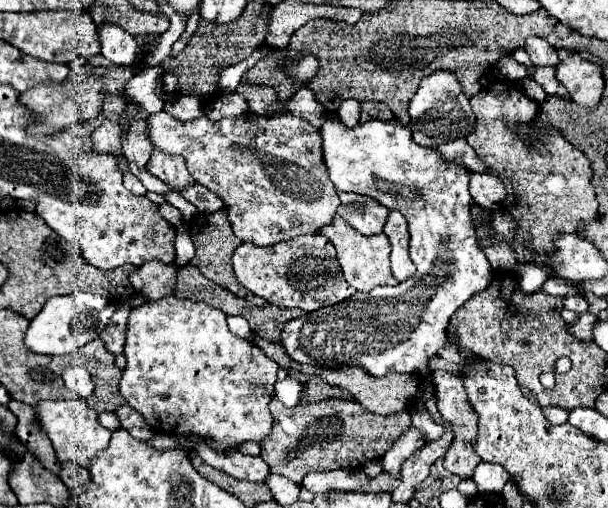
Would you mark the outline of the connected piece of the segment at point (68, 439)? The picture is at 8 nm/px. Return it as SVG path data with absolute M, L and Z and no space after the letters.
M75 397L71 401L41 401L33 407L33 411L35 411L33 425L51 439L53 449L61 463L77 461L79 465L89 467L93 455L97 455L99 451L109 447L111 431L99 423L99 419L97 419L99 413L93 411L87 405L87 401L81 397Z

